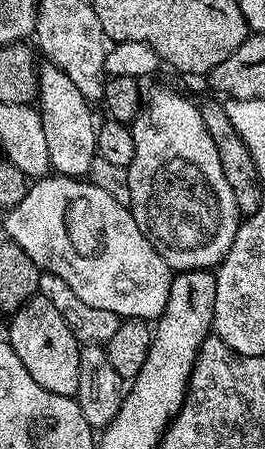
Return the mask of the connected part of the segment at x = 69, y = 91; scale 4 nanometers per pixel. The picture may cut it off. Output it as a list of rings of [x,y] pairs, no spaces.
[[[45,65],[37,73],[36,106],[43,121],[43,134],[47,137],[47,157],[51,157],[51,168],[59,175],[85,177],[97,154],[98,120],[93,120],[90,100],[75,89],[71,77],[63,69]]]

